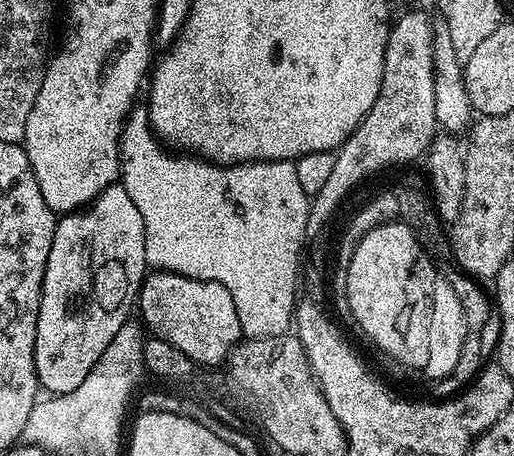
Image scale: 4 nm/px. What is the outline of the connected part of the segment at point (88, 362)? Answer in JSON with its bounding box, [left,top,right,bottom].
[35,184,149,395]

